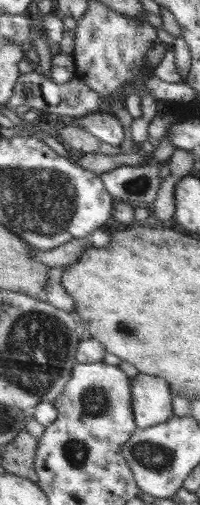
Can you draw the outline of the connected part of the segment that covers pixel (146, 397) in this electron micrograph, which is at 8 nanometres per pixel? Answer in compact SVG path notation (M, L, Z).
M138 373L130 382L132 414L138 429L166 422L173 415L170 386L162 378Z

